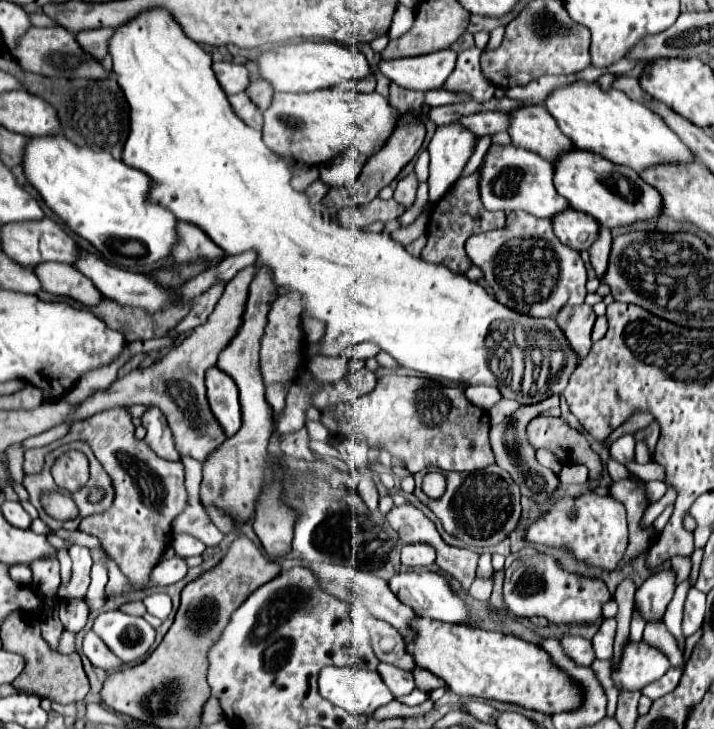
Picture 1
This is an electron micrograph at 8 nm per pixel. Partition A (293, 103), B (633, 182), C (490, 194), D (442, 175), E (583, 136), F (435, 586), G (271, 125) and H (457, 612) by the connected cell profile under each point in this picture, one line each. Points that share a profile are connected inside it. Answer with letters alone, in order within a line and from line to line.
A G
B
C
D
E
F H

